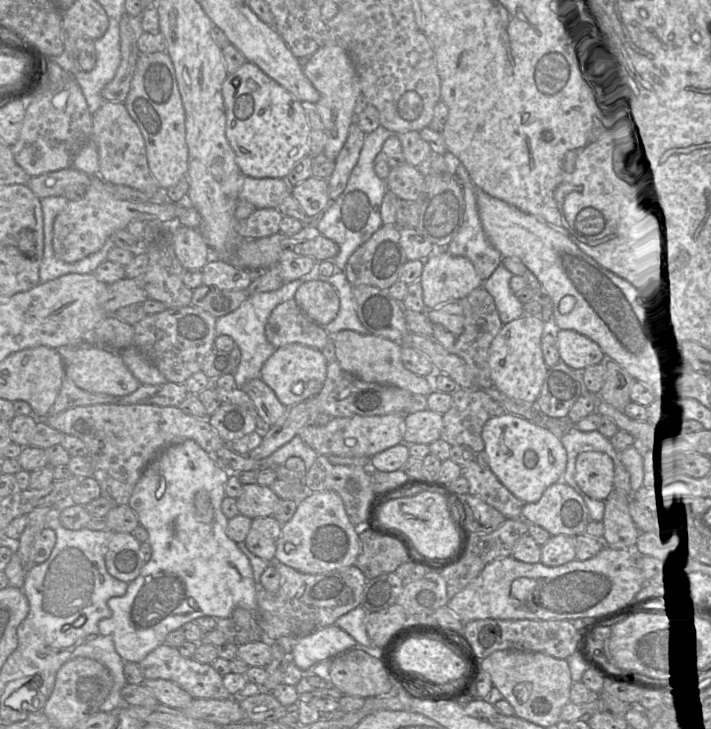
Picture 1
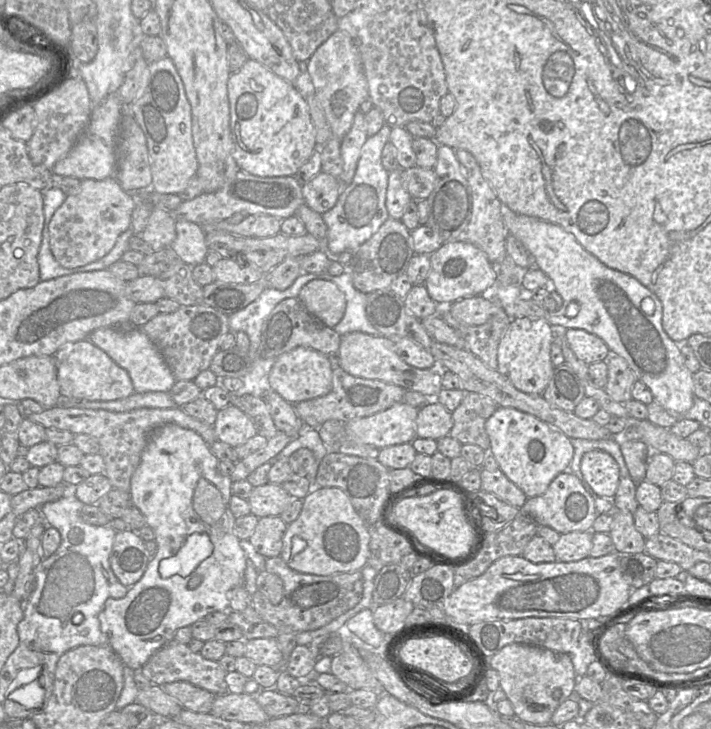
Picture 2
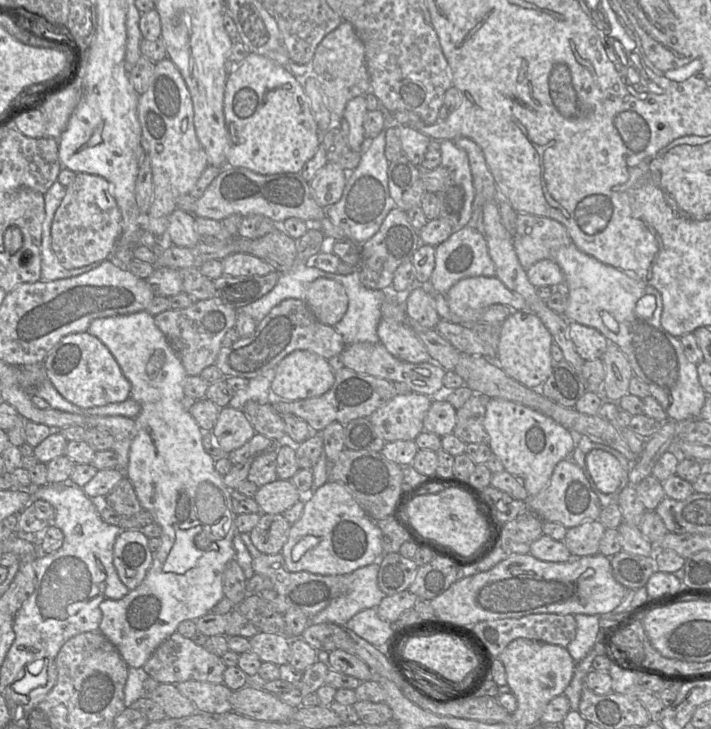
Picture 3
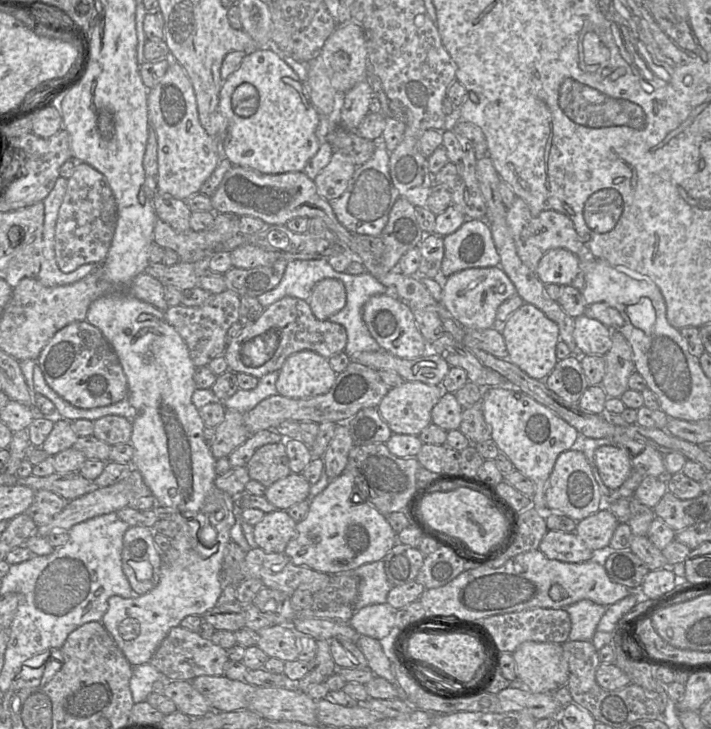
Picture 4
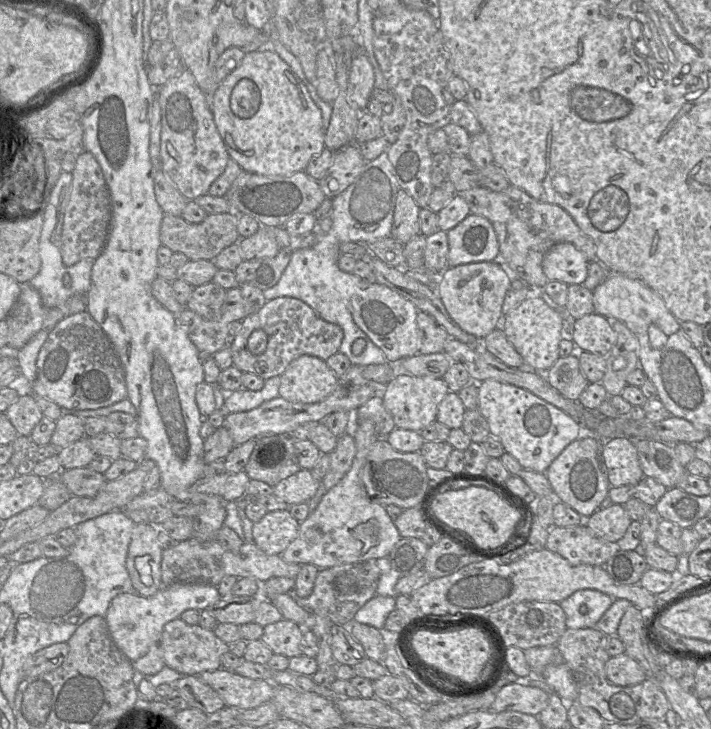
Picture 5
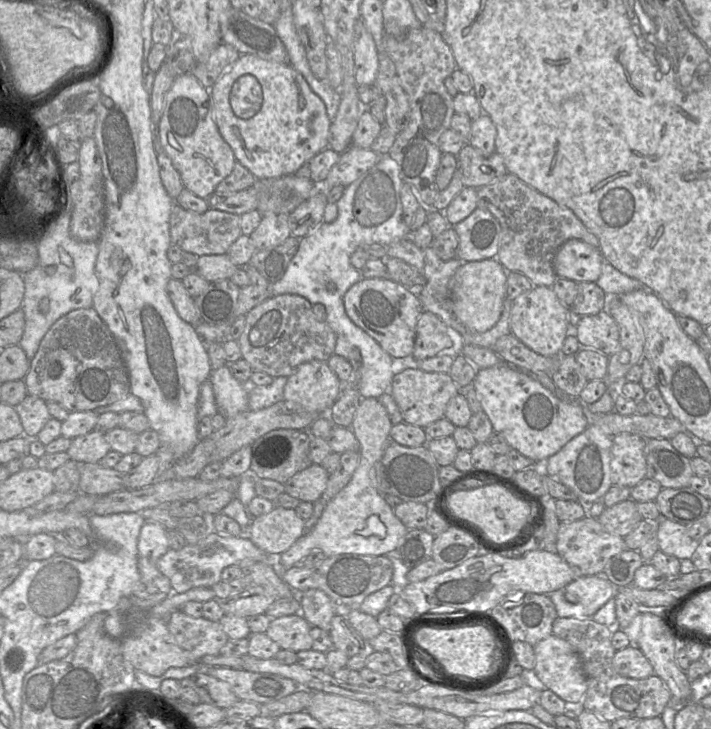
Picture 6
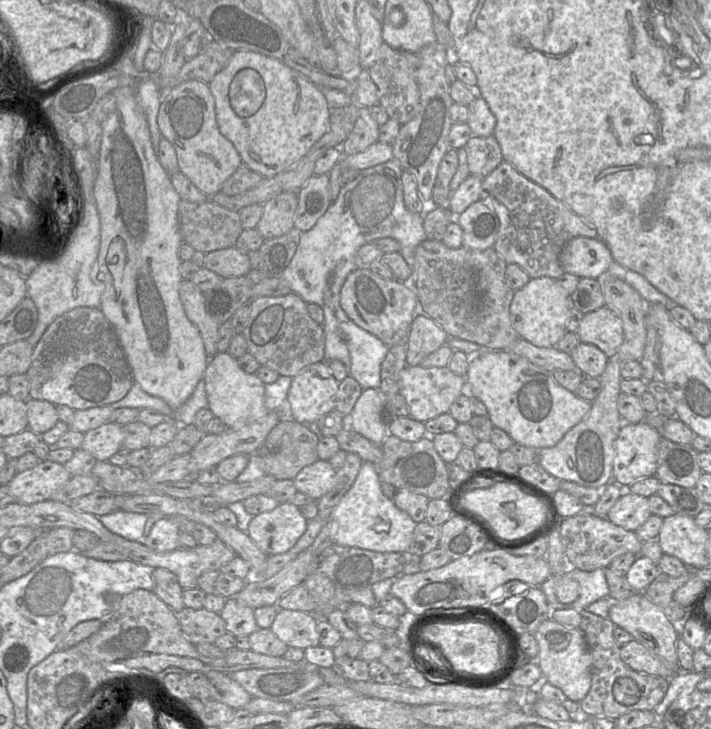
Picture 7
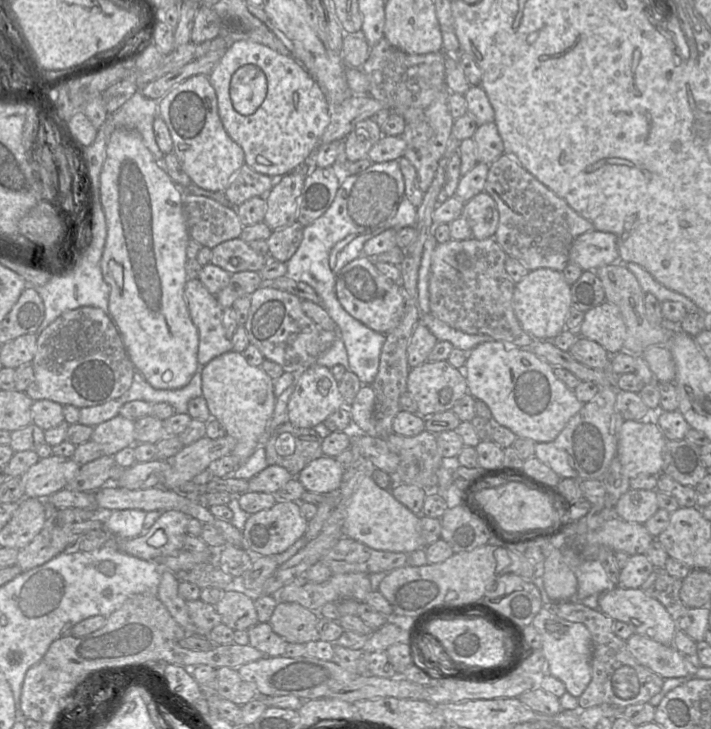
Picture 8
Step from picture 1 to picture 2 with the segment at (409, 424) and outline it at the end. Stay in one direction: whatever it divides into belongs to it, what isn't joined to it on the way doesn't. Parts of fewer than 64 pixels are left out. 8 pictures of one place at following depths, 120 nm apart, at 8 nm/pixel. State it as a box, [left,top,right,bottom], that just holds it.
[416,398,452,440]

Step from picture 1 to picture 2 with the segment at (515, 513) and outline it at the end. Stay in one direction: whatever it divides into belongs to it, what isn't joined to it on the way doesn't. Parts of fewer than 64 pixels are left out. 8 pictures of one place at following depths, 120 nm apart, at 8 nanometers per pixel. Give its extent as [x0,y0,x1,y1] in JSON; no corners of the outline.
[481,467,528,508]

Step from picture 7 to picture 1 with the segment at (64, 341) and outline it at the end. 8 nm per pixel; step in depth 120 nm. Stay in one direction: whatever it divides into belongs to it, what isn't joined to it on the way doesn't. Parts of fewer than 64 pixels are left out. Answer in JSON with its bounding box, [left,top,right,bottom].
[57,346,141,397]

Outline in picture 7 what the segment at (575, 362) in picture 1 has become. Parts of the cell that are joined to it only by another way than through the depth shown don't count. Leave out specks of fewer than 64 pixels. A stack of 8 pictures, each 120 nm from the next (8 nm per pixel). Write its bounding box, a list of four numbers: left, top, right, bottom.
[575,305,623,358]

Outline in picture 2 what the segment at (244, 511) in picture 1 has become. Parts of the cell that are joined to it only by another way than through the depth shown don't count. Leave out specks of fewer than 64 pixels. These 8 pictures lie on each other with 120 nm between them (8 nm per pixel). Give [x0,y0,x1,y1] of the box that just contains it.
[247,482,298,518]

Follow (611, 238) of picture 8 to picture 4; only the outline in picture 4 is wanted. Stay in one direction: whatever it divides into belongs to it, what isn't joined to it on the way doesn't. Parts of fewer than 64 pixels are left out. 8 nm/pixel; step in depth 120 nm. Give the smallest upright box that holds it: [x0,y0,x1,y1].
[536,248,580,285]

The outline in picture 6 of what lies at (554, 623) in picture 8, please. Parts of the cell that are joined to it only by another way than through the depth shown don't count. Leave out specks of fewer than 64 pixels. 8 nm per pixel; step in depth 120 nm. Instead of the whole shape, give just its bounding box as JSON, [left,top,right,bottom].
[527,634,588,702]

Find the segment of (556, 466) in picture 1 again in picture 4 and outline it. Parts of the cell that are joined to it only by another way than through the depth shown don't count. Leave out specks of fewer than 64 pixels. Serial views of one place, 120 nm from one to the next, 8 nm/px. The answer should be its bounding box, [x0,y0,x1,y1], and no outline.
[482,387,578,513]

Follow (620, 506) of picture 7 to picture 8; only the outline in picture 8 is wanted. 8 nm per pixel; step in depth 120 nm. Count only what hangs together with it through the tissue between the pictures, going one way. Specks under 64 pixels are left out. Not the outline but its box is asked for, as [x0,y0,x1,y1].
[614,489,659,524]

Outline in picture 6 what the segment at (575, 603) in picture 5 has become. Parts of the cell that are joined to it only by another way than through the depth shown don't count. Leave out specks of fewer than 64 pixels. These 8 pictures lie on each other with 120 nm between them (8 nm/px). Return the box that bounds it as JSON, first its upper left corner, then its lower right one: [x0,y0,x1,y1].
[548,575,617,620]

